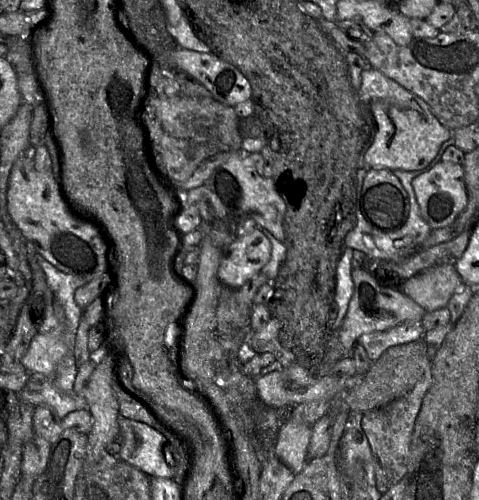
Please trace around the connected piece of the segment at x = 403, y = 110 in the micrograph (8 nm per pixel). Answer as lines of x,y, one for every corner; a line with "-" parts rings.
369,67
362,72
357,94
360,105
368,106
374,115
373,139
364,156
370,168
423,169
433,161
442,144
453,137
453,131
439,122
422,98
375,68

